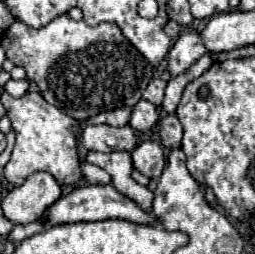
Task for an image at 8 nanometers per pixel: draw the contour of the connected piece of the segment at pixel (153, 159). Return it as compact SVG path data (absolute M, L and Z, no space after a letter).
M141 142L133 152L131 152L131 158L133 158L133 166L149 176L149 178L159 178L163 168L165 168L165 156L163 156L163 150L157 142Z

